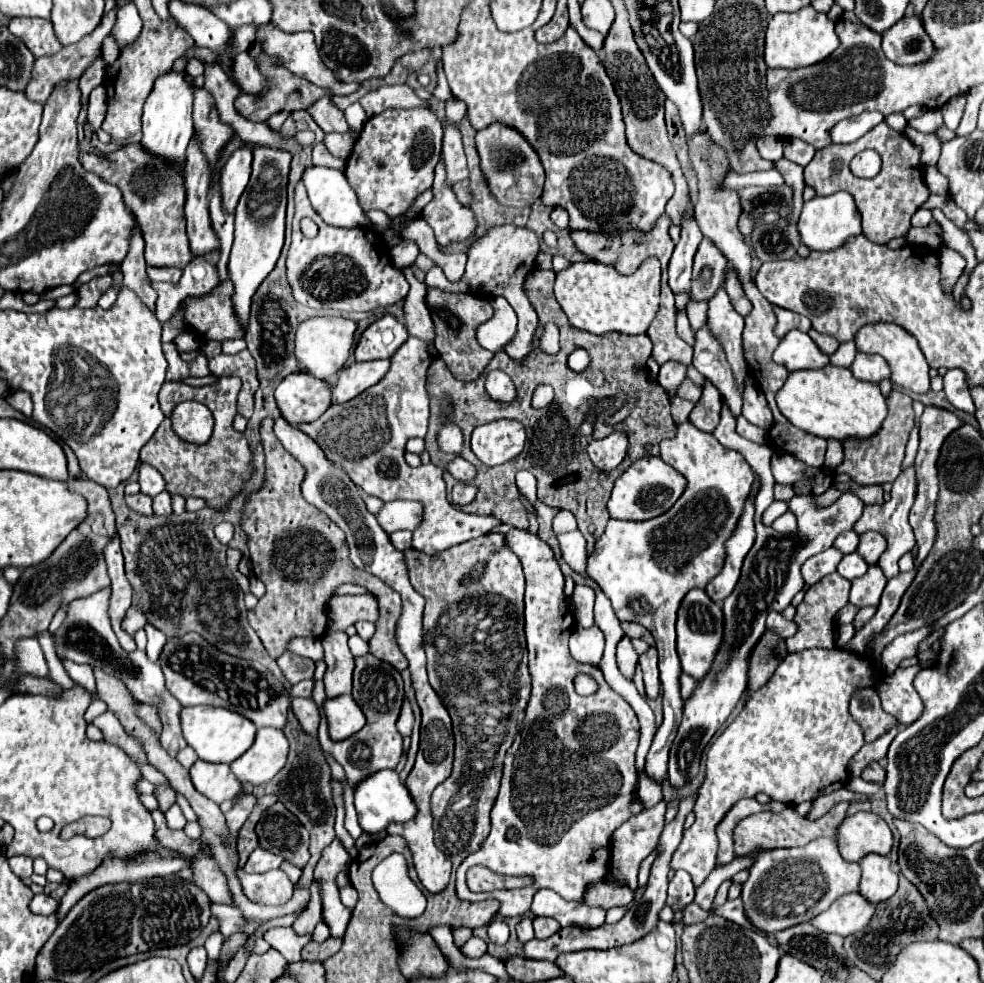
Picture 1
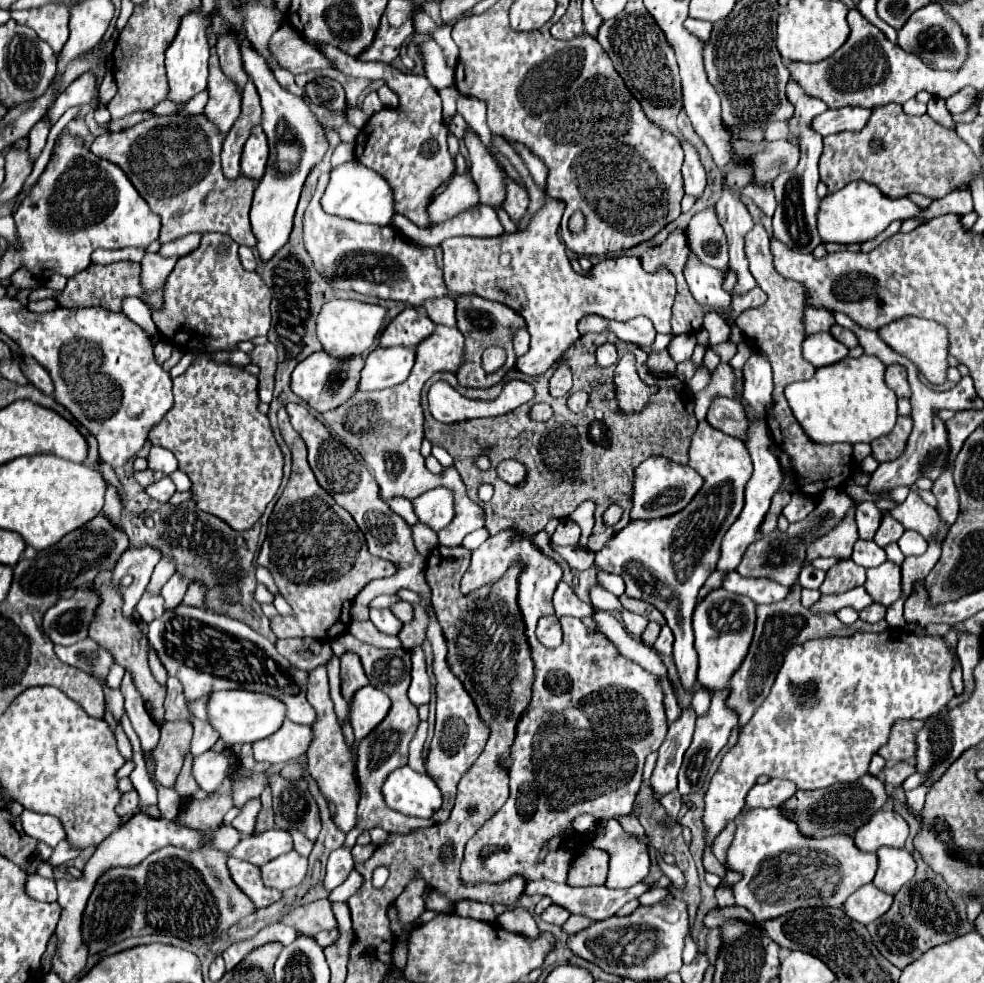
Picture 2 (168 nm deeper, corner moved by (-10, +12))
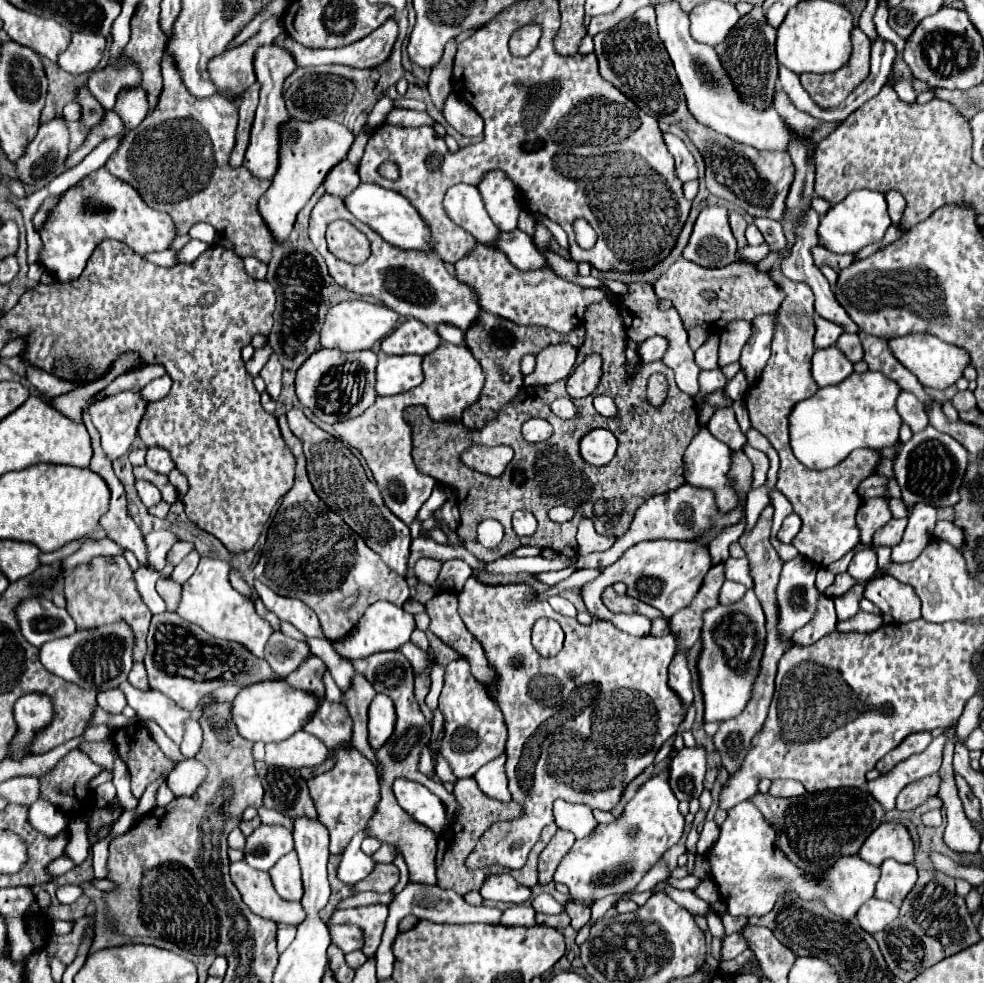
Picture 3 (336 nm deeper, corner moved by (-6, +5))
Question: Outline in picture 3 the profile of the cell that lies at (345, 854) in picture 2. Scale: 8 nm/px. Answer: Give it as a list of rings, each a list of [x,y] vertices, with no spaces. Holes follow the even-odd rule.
[[[356,834],[350,844],[346,846],[342,858],[340,858],[340,864],[338,864],[338,880],[342,884],[356,884],[358,880],[366,878],[370,872],[372,872],[372,866],[374,866],[374,860],[370,856],[366,856],[362,850],[360,850],[360,842],[366,838],[366,834]]]

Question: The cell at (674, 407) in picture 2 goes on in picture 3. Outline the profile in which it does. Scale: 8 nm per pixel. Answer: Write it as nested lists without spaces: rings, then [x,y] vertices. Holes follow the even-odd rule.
[[[600,302],[600,304],[590,305],[584,313],[583,326],[586,330],[584,344],[578,348],[576,364],[583,362],[589,354],[600,354],[602,356],[602,378],[598,382],[598,390],[594,394],[606,394],[616,402],[618,414],[616,418],[604,418],[596,412],[592,406],[594,394],[576,400],[576,404],[582,410],[582,418],[578,422],[564,422],[554,412],[550,410],[550,402],[556,398],[566,396],[564,390],[564,380],[558,380],[548,386],[540,386],[534,392],[534,386],[524,386],[518,396],[504,404],[496,418],[490,420],[484,428],[480,430],[470,430],[464,426],[460,420],[444,420],[444,422],[434,422],[428,418],[428,412],[424,406],[414,406],[406,408],[404,416],[412,426],[412,438],[414,438],[414,462],[420,472],[432,476],[440,484],[456,486],[458,494],[458,508],[460,508],[460,530],[456,530],[464,540],[466,540],[466,550],[472,552],[480,562],[494,562],[502,556],[512,554],[520,546],[538,546],[538,548],[554,548],[566,556],[576,556],[576,526],[580,522],[580,516],[592,518],[595,530],[598,534],[614,536],[618,538],[628,530],[632,516],[640,502],[644,498],[650,498],[652,494],[662,494],[672,488],[678,488],[684,484],[682,476],[682,456],[684,450],[688,448],[690,440],[696,436],[700,430],[698,424],[698,412],[694,398],[680,392],[672,370],[668,370],[662,362],[650,362],[650,364],[638,364],[632,374],[628,372],[626,356],[624,356],[624,346],[626,346],[626,334],[624,334],[624,324],[620,322],[620,314],[616,314],[616,308],[610,302]],[[610,312],[610,314],[608,314]],[[614,312],[614,314],[612,314]],[[652,374],[664,374],[668,380],[668,396],[664,404],[652,406],[646,402],[646,382]],[[522,400],[522,402],[520,402]],[[412,414],[412,416],[410,416]],[[542,416],[554,426],[554,434],[548,438],[548,442],[542,444],[530,444],[522,438],[520,426],[524,420]],[[594,428],[608,428],[616,440],[618,440],[618,454],[608,466],[590,466],[584,462],[580,456],[578,442],[580,438],[594,430]],[[468,446],[510,446],[514,450],[514,458],[508,464],[508,468],[492,478],[478,474],[472,468],[466,468],[460,460],[460,454]],[[512,470],[522,470],[526,474],[526,480],[522,486],[512,484]],[[596,500],[606,502],[606,512],[596,517],[594,515],[594,504]],[[554,506],[570,506],[576,508],[576,516],[564,524],[552,522],[548,518],[548,510]],[[516,510],[530,510],[536,520],[538,520],[538,530],[532,536],[518,536],[512,528],[512,514]],[[622,514],[620,522],[612,528],[606,530],[604,522],[614,516]],[[484,518],[494,518],[504,526],[504,538],[496,548],[484,548],[478,542],[476,526]]]

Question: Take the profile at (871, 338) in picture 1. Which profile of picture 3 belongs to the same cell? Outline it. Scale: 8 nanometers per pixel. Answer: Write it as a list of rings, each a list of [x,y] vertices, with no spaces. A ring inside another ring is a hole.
[[[932,334],[896,336],[896,338],[888,340],[888,346],[890,346],[892,354],[898,358],[898,362],[904,364],[908,370],[912,370],[912,374],[922,382],[924,388],[946,390],[948,386],[952,386],[962,376],[962,370],[968,366],[966,350],[956,348],[952,344],[946,344]]]

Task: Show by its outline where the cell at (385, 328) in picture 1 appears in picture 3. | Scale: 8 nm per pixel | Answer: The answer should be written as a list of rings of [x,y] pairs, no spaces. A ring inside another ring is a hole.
[[[408,318],[404,324],[400,324],[390,336],[386,336],[380,344],[380,350],[384,354],[418,354],[426,356],[428,352],[436,350],[440,344],[440,336],[424,326],[422,322],[416,322]]]

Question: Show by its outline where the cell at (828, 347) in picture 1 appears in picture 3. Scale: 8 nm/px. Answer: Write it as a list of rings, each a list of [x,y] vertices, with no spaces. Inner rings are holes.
[[[844,332],[844,334],[838,338],[836,346],[838,346],[838,348],[840,348],[852,362],[862,360],[864,350],[862,350],[862,344],[860,344],[860,340],[858,340],[856,334],[846,334],[846,332]]]

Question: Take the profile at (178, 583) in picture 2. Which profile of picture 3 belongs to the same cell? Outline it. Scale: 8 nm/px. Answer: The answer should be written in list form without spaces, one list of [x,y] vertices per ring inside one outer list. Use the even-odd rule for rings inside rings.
[[[192,550],[192,552],[174,568],[170,580],[176,582],[176,584],[184,584],[184,582],[194,574],[194,570],[196,570],[196,566],[198,566],[198,560],[200,560],[200,556]]]

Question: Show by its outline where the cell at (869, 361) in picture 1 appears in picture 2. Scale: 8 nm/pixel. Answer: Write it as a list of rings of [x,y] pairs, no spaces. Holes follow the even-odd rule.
[[[890,365],[890,367],[886,369],[886,383],[888,383],[888,387],[894,389],[894,393],[896,393],[898,397],[910,399],[912,393],[910,393],[910,385],[908,385],[904,367],[900,367],[900,365]]]

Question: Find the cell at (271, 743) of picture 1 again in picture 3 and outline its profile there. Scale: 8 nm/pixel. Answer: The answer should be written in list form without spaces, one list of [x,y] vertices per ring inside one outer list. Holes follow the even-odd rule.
[[[296,732],[288,740],[266,744],[264,762],[280,768],[302,768],[322,764],[328,756],[328,748],[316,736],[306,732]]]

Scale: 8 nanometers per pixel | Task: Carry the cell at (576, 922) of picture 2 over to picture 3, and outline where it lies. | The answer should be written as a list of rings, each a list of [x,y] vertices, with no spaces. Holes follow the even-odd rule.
[[[572,904],[572,906],[566,908],[566,912],[568,912],[570,920],[572,920],[570,926],[572,926],[574,930],[580,930],[580,928],[589,921],[591,916],[591,909],[582,904]]]

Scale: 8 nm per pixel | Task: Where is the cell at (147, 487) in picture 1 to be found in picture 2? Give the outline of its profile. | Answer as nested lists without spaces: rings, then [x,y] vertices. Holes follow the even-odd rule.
[[[152,447],[150,455],[148,455],[148,467],[152,471],[162,471],[164,475],[170,475],[172,471],[178,469],[178,461],[172,451],[168,451],[164,447]]]

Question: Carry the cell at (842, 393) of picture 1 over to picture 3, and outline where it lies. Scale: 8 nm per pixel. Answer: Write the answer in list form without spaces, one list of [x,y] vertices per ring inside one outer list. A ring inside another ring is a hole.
[[[866,370],[862,374],[852,372],[840,384],[818,388],[818,392],[798,402],[790,414],[790,444],[794,456],[812,470],[824,470],[836,466],[856,448],[880,450],[892,446],[898,440],[900,416],[894,408],[900,386],[880,372]]]

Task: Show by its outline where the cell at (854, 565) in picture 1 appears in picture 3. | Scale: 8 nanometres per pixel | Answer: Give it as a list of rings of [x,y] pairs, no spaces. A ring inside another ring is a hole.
[[[864,548],[854,554],[848,574],[856,578],[858,582],[868,582],[874,574],[878,572],[878,562],[876,562],[876,550],[874,548]]]

